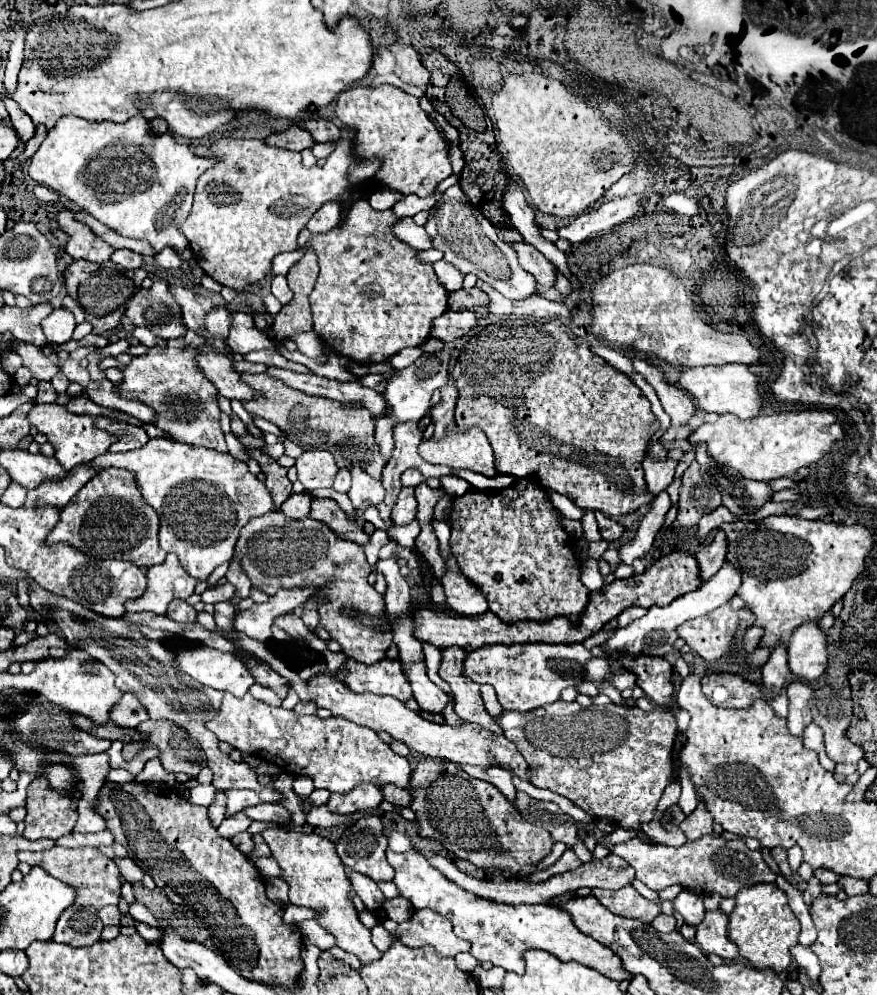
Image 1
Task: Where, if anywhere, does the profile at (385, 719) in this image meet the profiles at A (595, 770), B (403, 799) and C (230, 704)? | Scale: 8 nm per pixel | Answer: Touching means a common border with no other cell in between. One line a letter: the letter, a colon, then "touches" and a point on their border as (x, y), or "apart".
A: touches (518, 752)
B: apart
C: touches (356, 722)

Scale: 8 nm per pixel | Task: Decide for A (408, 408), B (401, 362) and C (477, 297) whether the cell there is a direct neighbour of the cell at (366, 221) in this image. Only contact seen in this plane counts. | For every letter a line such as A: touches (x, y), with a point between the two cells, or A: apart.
A: touches (378, 362)
B: touches (402, 349)
C: touches (447, 299)

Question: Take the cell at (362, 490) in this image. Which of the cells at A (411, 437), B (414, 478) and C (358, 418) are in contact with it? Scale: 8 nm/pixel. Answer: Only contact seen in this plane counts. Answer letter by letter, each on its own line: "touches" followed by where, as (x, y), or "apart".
A: touches (384, 493)
B: apart
C: touches (366, 470)

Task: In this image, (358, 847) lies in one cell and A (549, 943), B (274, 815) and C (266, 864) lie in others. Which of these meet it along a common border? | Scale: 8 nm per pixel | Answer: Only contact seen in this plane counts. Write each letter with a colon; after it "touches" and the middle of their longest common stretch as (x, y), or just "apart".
A: touches (390, 864)
B: apart
C: apart

